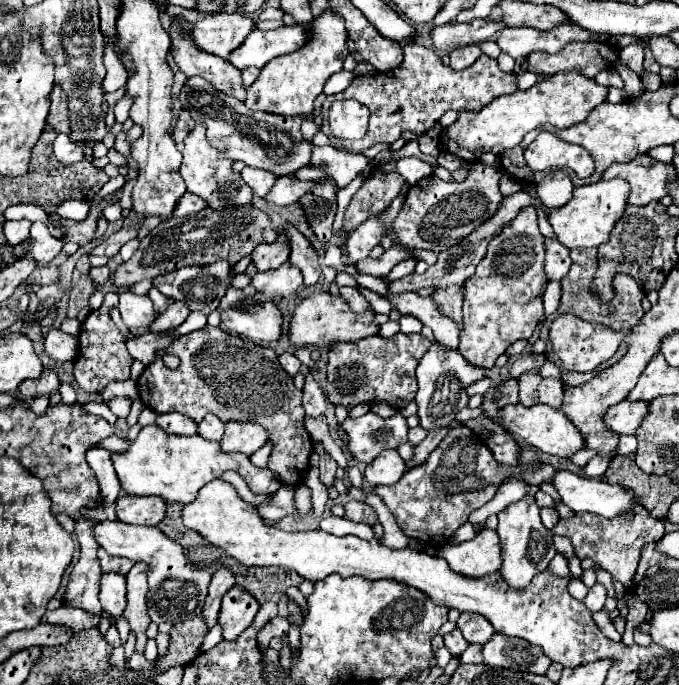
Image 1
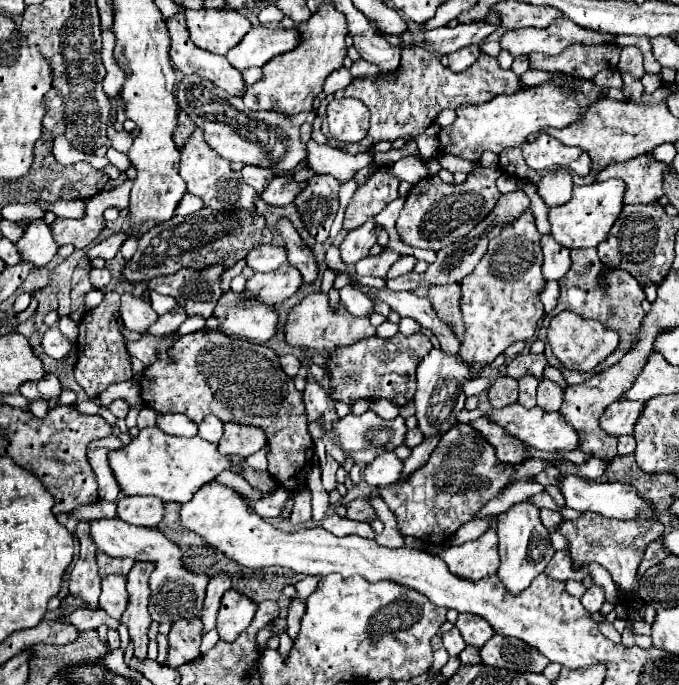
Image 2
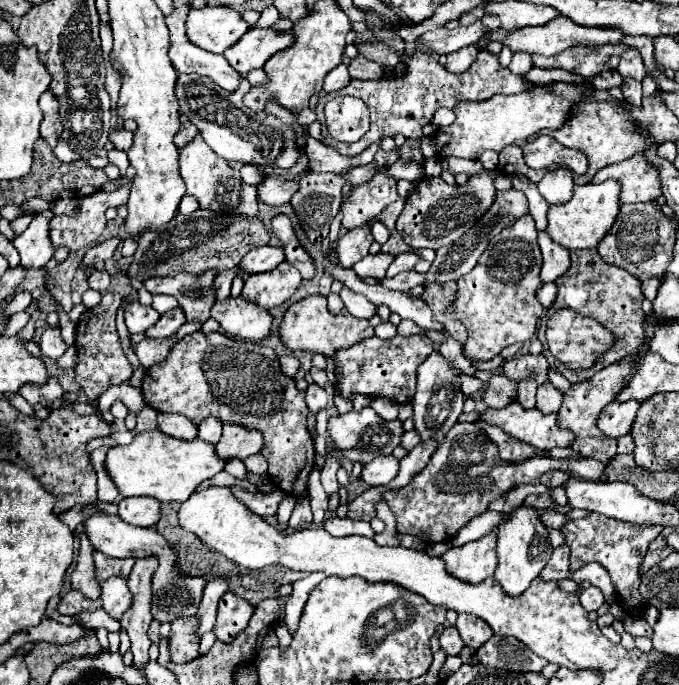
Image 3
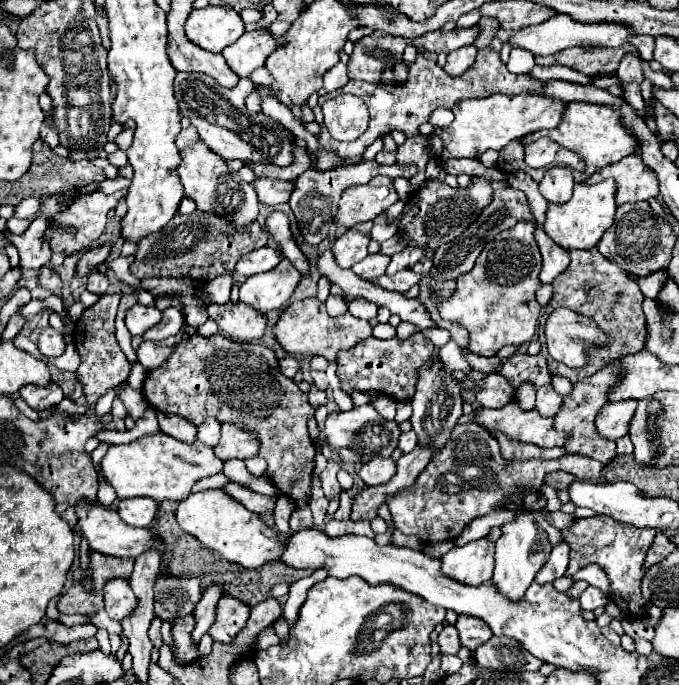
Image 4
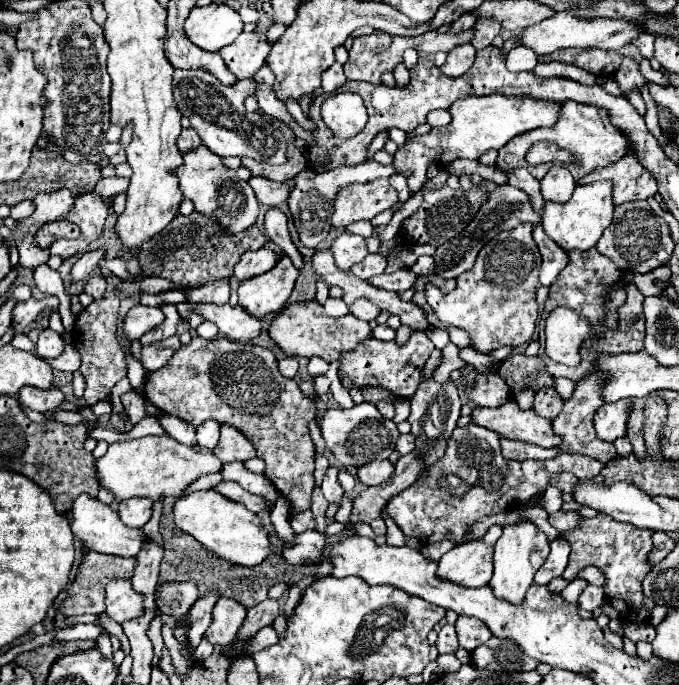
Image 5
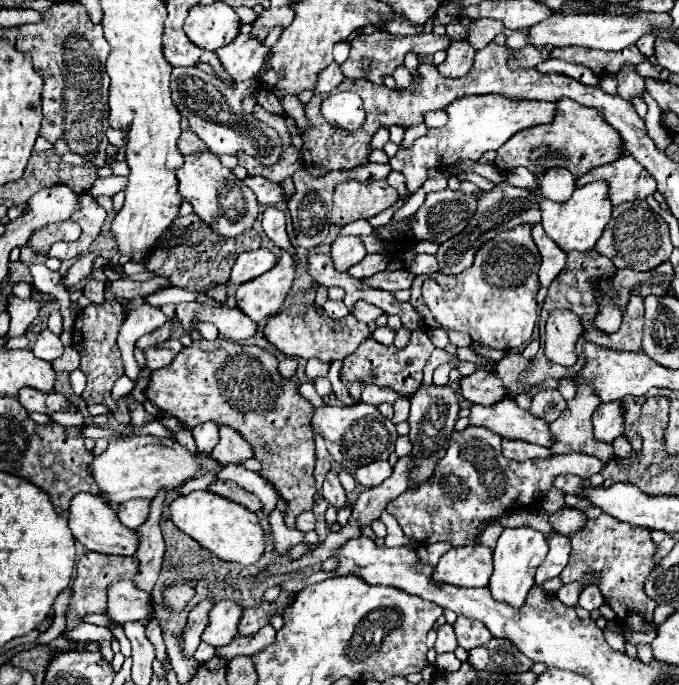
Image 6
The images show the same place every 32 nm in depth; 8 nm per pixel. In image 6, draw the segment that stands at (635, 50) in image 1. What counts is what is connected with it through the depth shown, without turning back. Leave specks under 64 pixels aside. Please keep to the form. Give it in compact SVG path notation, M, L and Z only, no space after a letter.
M624 66L618 72L618 96L624 100L632 100L634 96L644 96L644 78L634 72L634 66Z

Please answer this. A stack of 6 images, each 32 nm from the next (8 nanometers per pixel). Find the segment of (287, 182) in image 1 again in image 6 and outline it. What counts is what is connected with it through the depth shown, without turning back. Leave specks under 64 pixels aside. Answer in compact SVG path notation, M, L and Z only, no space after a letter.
M248 176L248 178L244 178L244 184L248 184L248 188L252 188L258 202L264 206L274 206L282 200L282 188L262 176Z

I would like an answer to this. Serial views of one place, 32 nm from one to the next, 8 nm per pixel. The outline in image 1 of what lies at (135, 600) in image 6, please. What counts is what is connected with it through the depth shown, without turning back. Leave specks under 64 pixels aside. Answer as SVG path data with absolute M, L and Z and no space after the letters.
M106 574L100 580L100 604L112 618L120 618L126 604L126 578L120 574Z

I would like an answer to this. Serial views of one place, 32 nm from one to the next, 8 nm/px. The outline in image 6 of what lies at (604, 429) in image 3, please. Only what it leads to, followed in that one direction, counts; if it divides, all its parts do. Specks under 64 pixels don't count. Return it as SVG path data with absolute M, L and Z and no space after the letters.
M620 402L600 404L592 416L592 422L594 422L594 438L612 444L618 436L622 436Z

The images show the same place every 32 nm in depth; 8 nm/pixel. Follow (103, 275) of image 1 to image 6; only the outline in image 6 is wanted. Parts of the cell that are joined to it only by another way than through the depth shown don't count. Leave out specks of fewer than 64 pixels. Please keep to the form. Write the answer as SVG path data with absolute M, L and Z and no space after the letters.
M88 280L88 284L84 286L84 296L92 302L92 304L102 304L104 298L104 282L96 282L96 280Z

